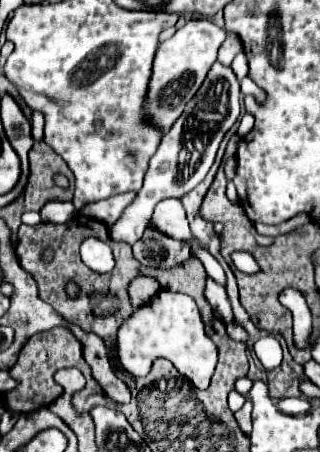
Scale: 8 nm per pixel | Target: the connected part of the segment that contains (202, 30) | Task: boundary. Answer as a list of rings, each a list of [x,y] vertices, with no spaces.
[[[190,20],[178,32],[160,44],[154,68],[152,68],[152,80],[148,88],[148,102],[146,102],[146,114],[152,122],[156,122],[164,132],[176,122],[176,118],[182,114],[186,102],[198,92],[202,86],[208,70],[216,62],[218,50],[222,42],[226,40],[226,30],[218,28],[210,20]]]

